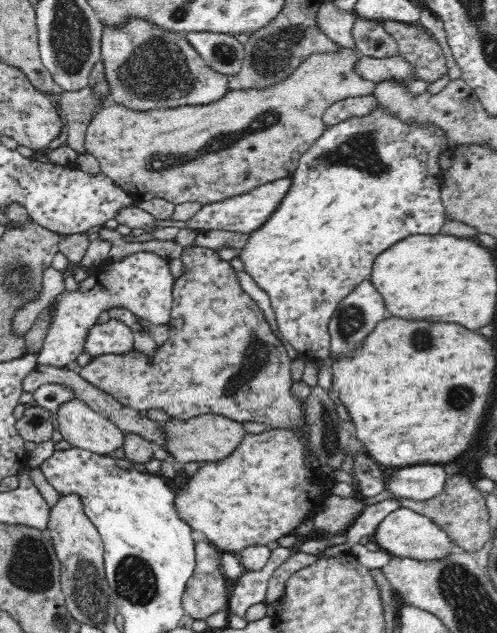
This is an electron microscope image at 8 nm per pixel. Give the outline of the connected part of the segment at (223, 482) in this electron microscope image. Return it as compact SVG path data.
M268 427L268 431L261 434L248 433L242 445L228 459L202 464L189 478L187 488L177 492L176 510L192 529L202 531L212 545L236 555L243 547L266 545L288 535L306 514L315 515L324 502L321 496L332 488L329 478L317 479L305 468L303 451L302 441L287 429Z

